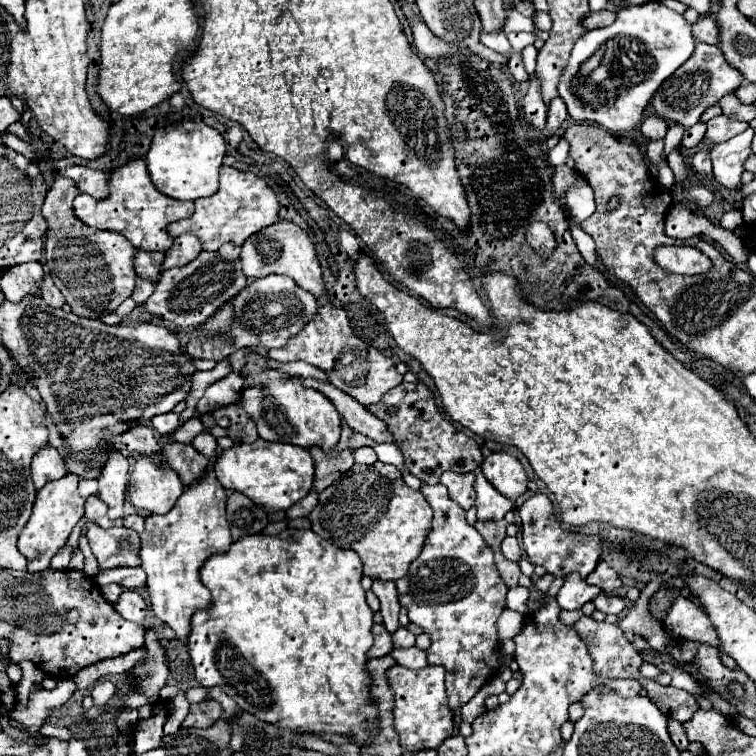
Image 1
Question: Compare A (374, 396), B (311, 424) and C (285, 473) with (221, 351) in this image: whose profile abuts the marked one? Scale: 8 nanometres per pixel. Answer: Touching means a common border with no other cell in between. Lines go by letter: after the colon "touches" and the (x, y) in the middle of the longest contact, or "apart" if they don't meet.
A: touches (313, 318)
B: touches (250, 346)
C: apart

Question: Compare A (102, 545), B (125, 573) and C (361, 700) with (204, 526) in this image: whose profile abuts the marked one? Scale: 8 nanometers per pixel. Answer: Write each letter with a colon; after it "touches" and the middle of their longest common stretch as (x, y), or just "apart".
A: touches (139, 549)
B: touches (145, 574)
C: touches (206, 587)

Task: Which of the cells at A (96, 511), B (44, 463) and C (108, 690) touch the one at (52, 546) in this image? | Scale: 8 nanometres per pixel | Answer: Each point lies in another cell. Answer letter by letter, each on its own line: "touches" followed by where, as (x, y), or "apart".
A: touches (84, 509)
B: touches (52, 480)
C: apart

